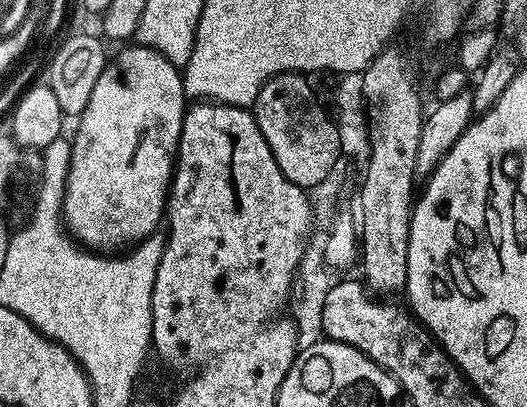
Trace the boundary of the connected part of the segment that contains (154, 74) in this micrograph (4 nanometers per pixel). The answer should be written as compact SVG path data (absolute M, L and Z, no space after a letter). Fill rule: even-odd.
M132 46L133 48L125 48L117 57L110 59L106 63L103 74L99 78L99 82L95 82L95 90L91 90L91 98L87 102L84 112L79 117L81 123L81 132L85 136L81 136L78 140L72 141L72 159L74 161L81 160L84 156L89 156L93 152L93 172L89 168L84 168L76 162L70 163L67 168L68 175L64 177L64 207L63 220L70 229L81 232L81 236L85 240L90 240L93 244L121 244L126 246L132 245L134 242L140 242L146 236L150 236L158 231L157 223L162 223L163 213L167 208L167 193L171 183L171 177L175 171L175 157L177 155L177 145L181 139L181 124L185 120L187 111L187 97L185 94L185 81L179 68L171 63L163 54L156 52L153 48Z

